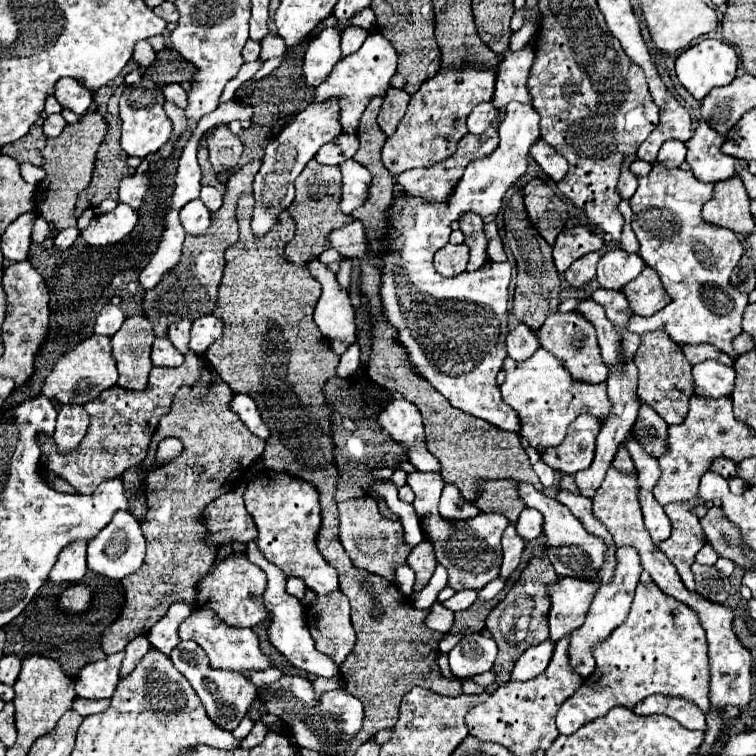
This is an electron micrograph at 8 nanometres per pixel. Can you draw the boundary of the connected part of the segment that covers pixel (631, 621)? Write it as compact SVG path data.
M655 582L651 584L637 584L637 592L633 598L631 612L627 620L615 628L605 642L601 642L593 650L597 668L595 672L585 678L583 688L575 690L571 698L563 702L563 706L557 712L557 730L559 734L573 734L577 732L583 724L587 724L591 718L605 716L609 708L613 706L625 706L625 708L635 708L635 704L649 694L667 694L667 696L683 696L697 704L703 712L711 710L707 692L709 692L709 658L707 658L707 640L703 626L699 626L697 614L687 608L683 602L663 594Z

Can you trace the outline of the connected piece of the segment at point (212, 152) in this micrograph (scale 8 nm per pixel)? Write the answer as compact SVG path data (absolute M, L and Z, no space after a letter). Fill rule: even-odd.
M217 126L211 132L203 134L201 142L207 142L209 162L217 174L229 172L237 166L239 156L243 152L243 144L227 126Z

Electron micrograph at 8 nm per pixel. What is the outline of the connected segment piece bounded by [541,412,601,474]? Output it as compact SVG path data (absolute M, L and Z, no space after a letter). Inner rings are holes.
M579 414L579 418L571 422L565 440L551 450L543 450L541 460L553 470L565 474L587 470L595 456L595 438L599 434L599 428L601 422L593 414Z

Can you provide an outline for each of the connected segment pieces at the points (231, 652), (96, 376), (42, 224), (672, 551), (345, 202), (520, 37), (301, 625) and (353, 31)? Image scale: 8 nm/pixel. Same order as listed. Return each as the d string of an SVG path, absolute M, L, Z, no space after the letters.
M195 608L191 616L179 626L179 638L197 642L205 650L213 668L223 668L223 670L231 670L231 672L247 672L247 670L267 670L273 666L271 658L261 652L257 634L253 630L231 628L225 622L221 622L213 614L213 610Z
M93 334L91 338L83 340L71 352L67 352L65 356L57 360L55 368L51 370L51 374L47 376L43 384L43 394L47 398L55 398L61 404L81 404L83 406L95 400L95 396L99 396L103 390L115 386L117 378L119 374L117 374L115 358L111 358L111 340L107 336Z
M35 214L35 218L33 218L33 232L31 232L33 242L43 242L49 236L51 236L49 222L45 218L39 218L39 214Z
M683 502L683 512L667 512L673 532L670 537L659 544L659 549L675 564L683 584L689 590L695 590L691 564L695 562L695 554L705 544L703 528L699 526L699 518L691 514L691 506L697 502Z
M345 160L341 164L343 172L343 196L341 196L341 212L351 214L357 206L361 206L367 198L367 188L371 184L371 174L355 160Z
M525 22L525 26L517 32L511 34L511 42L509 42L509 48L511 50L523 50L523 46L529 44L529 40L535 36L537 32L537 26L531 24L531 22Z
M249 542L247 544L247 556L253 564L257 564L265 574L267 574L267 590L265 590L265 606L267 610L271 612L271 626L269 626L269 640L271 644L297 668L309 672L309 674L317 674L317 676L325 676L325 678L331 678L331 676L337 676L339 674L339 668L335 666L335 662L331 662L331 658L327 658L323 652L319 652L315 648L315 642L309 634L309 628L307 628L307 620L305 620L305 610L301 606L301 602L287 594L285 590L285 582L287 582L287 576L283 574L283 570L279 570L273 562L269 564L261 550L255 546L255 542Z
M349 26L347 30L343 30L341 32L341 50L343 50L343 56L357 52L367 36L369 36L369 32L363 30L363 28L357 28L357 26Z

